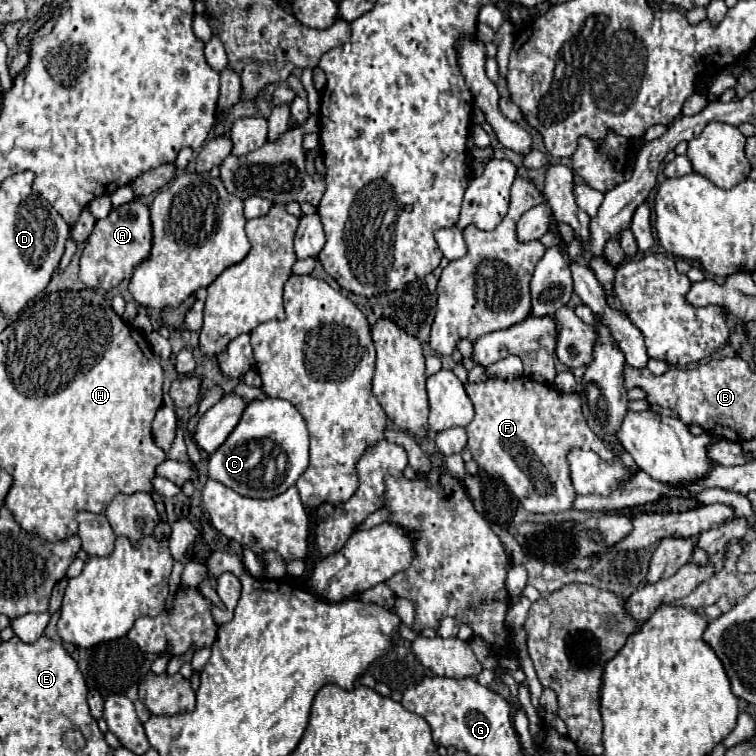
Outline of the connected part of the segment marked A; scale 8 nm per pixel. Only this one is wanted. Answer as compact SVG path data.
M137 197L121 207L115 207L105 219L95 223L79 261L79 279L87 287L101 287L105 291L117 287L123 279L131 279L137 265L149 259L153 247L151 211Z

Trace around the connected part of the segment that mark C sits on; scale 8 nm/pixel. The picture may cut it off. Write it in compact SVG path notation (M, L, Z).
M265 399L265 401L251 401L239 425L227 437L227 441L209 457L209 479L219 481L231 487L235 493L243 497L257 497L257 499L271 499L285 493L295 481L303 475L309 465L309 431L301 417L301 413L283 399Z

